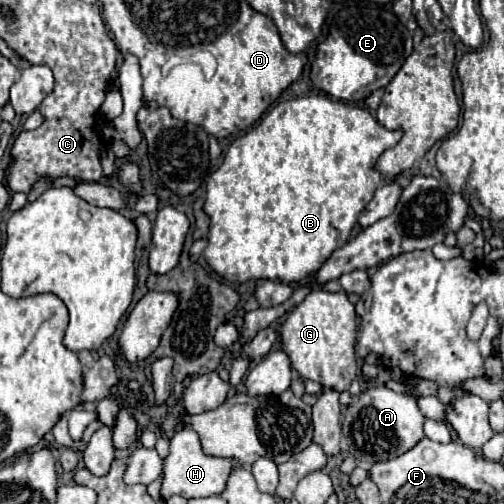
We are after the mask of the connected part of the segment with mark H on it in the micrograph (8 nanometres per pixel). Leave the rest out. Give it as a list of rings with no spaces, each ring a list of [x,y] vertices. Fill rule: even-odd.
[[[180,429],[170,439],[170,455],[164,459],[164,475],[162,475],[162,499],[170,499],[172,495],[182,495],[186,499],[192,497],[210,497],[220,495],[226,487],[226,481],[236,467],[234,459],[210,457],[200,447],[200,437],[194,429]]]

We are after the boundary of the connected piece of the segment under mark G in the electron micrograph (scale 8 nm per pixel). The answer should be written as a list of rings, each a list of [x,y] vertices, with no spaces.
[[[318,287],[312,289],[308,297],[288,313],[280,329],[280,339],[282,349],[300,377],[312,379],[322,387],[332,387],[338,393],[350,389],[350,383],[358,375],[358,365],[354,359],[356,311],[344,291],[328,293]]]

